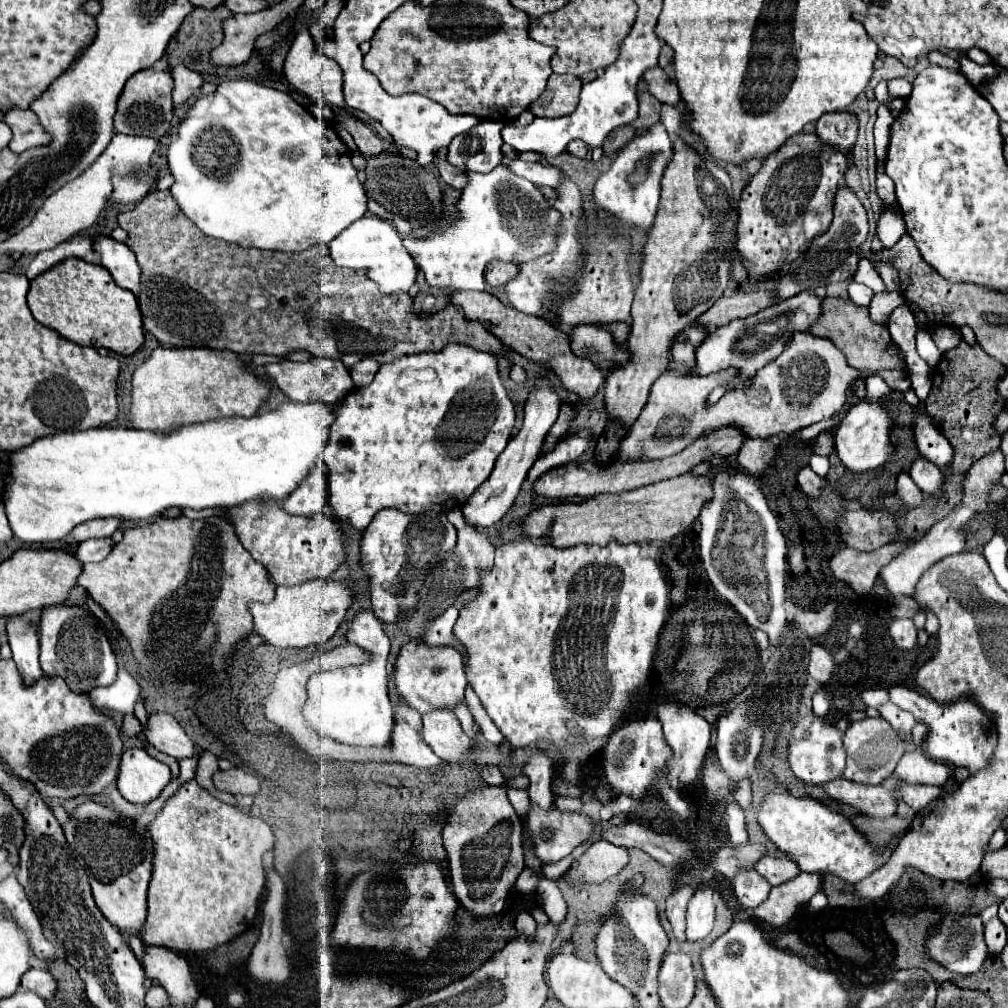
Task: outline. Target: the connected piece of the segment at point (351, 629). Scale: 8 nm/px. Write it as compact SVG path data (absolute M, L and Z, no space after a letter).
M360 610L346 630L346 640L350 644L362 646L370 654L370 662L348 666L332 672L312 674L308 680L308 700L302 710L308 726L320 734L328 736L340 744L382 748L390 746L390 730L394 726L394 710L388 698L388 670L386 660L390 652L390 640L382 630L382 622L370 610Z

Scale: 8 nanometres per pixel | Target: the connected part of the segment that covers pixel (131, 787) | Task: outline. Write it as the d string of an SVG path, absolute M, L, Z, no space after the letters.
M130 748L122 754L116 784L130 804L148 804L160 796L170 778L166 764L148 756L144 748Z

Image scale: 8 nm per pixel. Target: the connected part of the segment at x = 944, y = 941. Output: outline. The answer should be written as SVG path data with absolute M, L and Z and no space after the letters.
M962 916L960 922L948 918L926 940L926 948L930 958L958 974L978 972L988 956L984 928L976 928L976 916Z

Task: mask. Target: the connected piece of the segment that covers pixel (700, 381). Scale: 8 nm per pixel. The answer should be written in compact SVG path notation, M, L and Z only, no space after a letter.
M794 332L790 346L760 368L746 388L732 388L716 404L710 404L710 392L732 382L734 374L738 374L734 368L710 376L690 372L678 374L672 368L664 370L650 388L650 398L640 418L622 440L618 454L624 454L630 460L666 458L682 452L690 442L722 426L738 426L746 438L782 438L824 418L832 418L842 408L846 390L860 376L858 370L846 364L844 356L830 340L808 332Z

